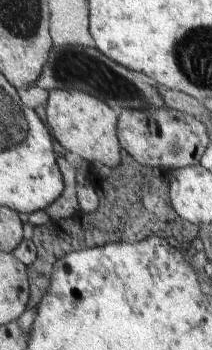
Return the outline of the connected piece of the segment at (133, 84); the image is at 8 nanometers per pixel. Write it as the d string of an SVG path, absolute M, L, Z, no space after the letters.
M65 44L54 46L48 64L37 83L47 92L54 89L80 89L91 92L99 99L107 102L115 111L125 108L167 108L161 94L152 79L140 78L133 70L107 57L99 48Z

